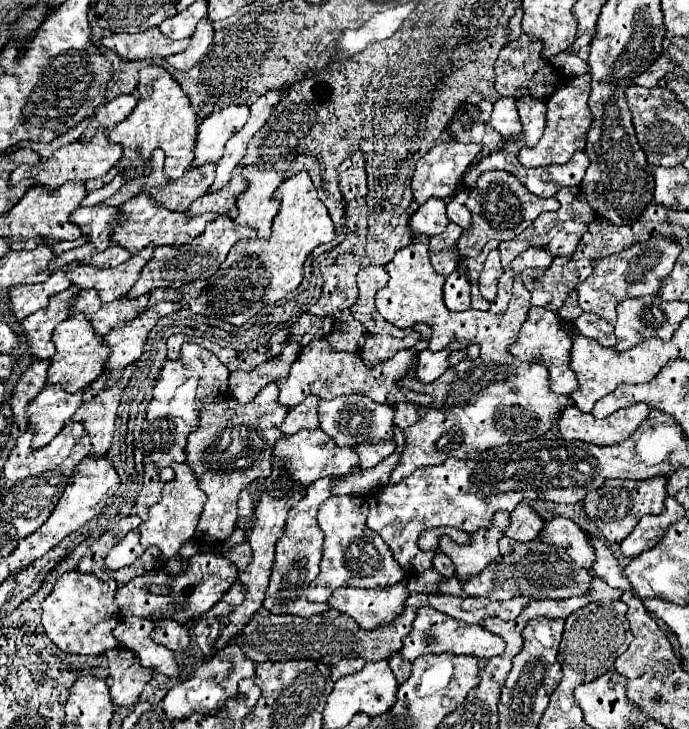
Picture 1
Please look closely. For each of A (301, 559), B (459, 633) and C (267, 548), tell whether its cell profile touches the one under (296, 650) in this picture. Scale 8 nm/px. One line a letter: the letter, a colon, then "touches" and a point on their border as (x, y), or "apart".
A: touches (293, 615)
B: touches (410, 630)
C: touches (246, 624)

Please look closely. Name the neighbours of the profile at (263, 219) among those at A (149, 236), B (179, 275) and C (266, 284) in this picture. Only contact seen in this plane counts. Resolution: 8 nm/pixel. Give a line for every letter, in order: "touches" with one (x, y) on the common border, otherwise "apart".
A: apart
B: touches (247, 227)
C: touches (274, 215)

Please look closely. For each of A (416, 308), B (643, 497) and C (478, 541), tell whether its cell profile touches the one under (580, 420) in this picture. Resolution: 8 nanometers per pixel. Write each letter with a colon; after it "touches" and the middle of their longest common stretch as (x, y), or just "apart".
A: touches (561, 410)
B: apart
C: apart

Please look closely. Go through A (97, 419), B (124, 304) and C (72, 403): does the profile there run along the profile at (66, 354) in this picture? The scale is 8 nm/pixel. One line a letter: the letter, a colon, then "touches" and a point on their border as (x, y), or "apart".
A: touches (92, 383)
B: touches (89, 321)
C: touches (63, 388)

